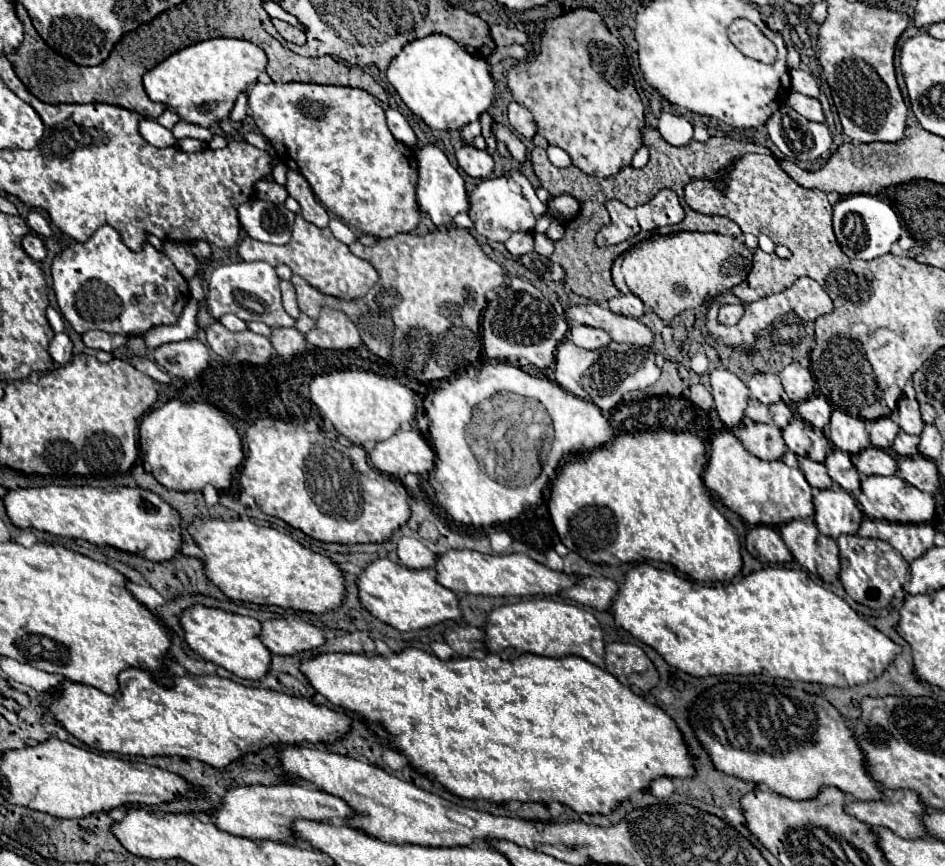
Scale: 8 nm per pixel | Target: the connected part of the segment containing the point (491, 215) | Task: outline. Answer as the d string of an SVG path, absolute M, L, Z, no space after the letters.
M520 172L482 180L478 188L470 192L470 204L468 216L472 218L476 232L494 242L506 242L512 232L532 232L538 218L550 216L550 208L538 200L532 184Z

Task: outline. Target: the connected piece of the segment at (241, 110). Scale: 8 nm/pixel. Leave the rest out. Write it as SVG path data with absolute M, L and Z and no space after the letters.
M240 94L236 104L234 104L234 110L230 114L230 120L232 122L242 122L246 118L246 106L248 106L248 98L246 98L246 94Z

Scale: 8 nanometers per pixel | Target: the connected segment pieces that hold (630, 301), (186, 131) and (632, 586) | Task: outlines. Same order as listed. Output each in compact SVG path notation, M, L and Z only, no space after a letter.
M622 294L618 298L612 298L608 300L608 308L614 312L614 314L622 314L622 316L628 316L628 318L636 318L640 320L642 314L644 314L644 304L638 296L634 294Z
M178 122L172 130L174 138L176 140L182 140L182 138L196 138L196 140L202 140L202 142L208 142L212 138L212 132L208 128L202 128L202 126L196 126L196 124L190 124L190 122Z
M638 564L624 574L624 584L618 588L610 612L618 628L624 628L654 648L670 666L690 676L764 674L844 688L874 680L900 652L898 644L862 620L840 596L818 586L804 570L762 568L738 584L700 586L674 572Z

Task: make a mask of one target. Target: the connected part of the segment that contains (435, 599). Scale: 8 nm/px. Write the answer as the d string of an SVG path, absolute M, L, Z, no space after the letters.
M378 558L370 562L360 576L356 576L356 586L362 606L374 618L390 624L396 630L420 630L444 620L460 620L462 616L456 594L436 582L434 568L412 570L402 564L394 564L388 558Z

